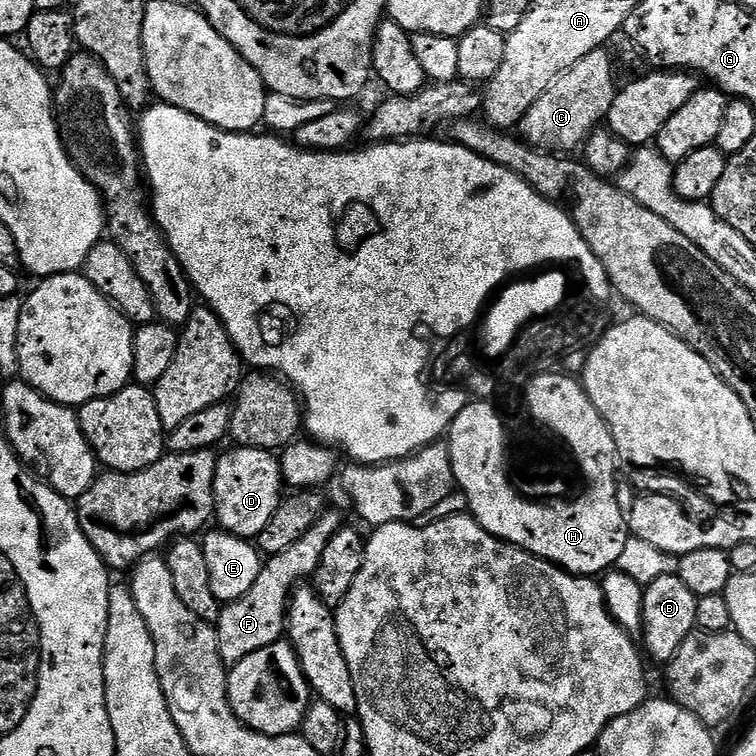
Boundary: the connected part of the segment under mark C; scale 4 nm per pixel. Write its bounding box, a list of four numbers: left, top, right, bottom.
[518,47,618,154]

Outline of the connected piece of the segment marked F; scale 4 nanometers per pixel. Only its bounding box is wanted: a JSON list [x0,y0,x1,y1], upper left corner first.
[214,510,342,665]

